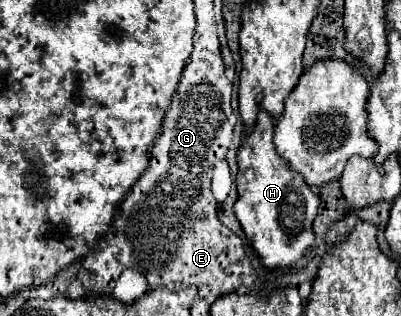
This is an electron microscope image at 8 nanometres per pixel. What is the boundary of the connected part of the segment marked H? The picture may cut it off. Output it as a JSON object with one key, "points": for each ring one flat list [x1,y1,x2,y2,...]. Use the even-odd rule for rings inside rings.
{"points":[[260,111,254,133,244,137,240,151,236,155,238,159,238,201,234,205,234,213,248,237,252,237,252,247,260,255,260,261,266,269,278,269,278,267,290,267,296,265,300,259,306,257,306,251,314,243,314,219,318,215,320,197,300,179,300,175,294,175,290,167,284,167,284,159,276,155,274,149,274,121,266,111]]}

